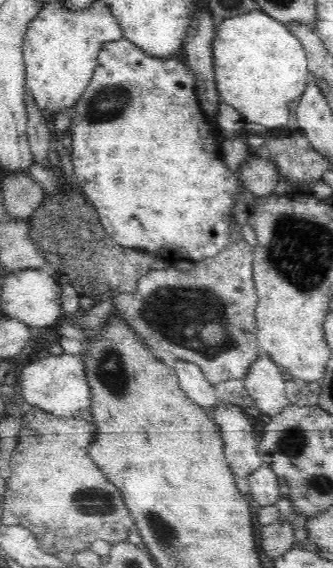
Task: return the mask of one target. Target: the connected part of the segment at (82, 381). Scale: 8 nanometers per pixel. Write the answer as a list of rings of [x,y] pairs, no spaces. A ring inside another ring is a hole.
[[[62,354],[37,359],[18,367],[16,372],[23,399],[30,406],[40,407],[59,418],[67,418],[78,417],[81,411],[91,408],[92,392],[84,370],[83,355]]]

